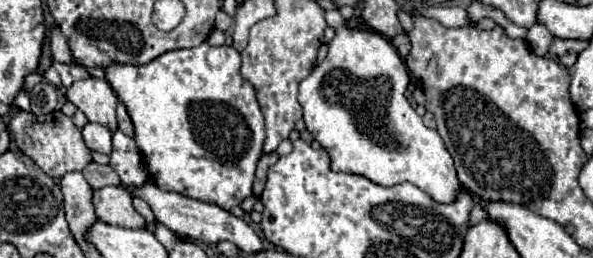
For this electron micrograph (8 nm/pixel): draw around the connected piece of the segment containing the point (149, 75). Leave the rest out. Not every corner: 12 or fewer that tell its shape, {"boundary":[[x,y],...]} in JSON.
{"boundary":[[233,47],[111,65],[163,191],[241,205],[265,119]]}

